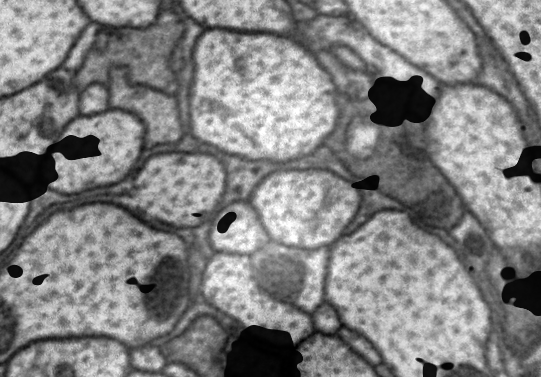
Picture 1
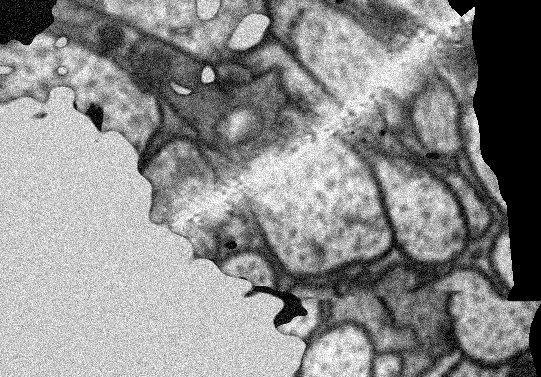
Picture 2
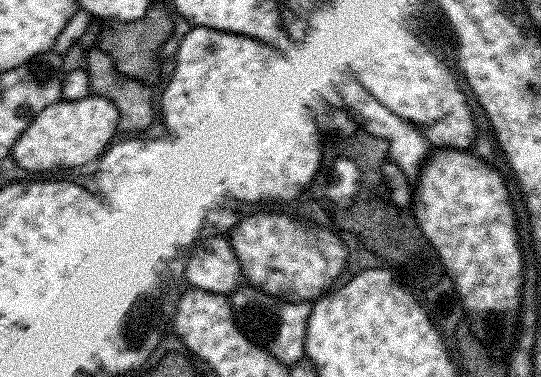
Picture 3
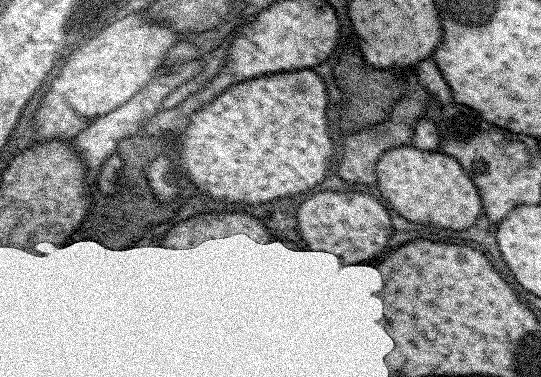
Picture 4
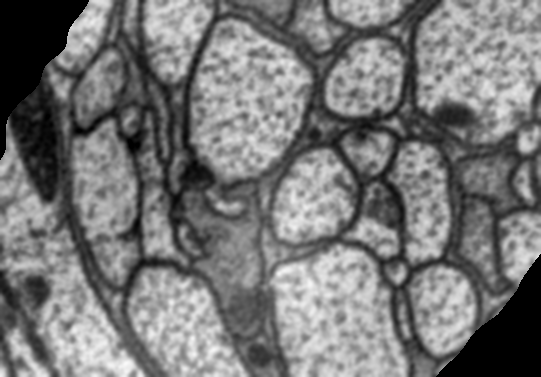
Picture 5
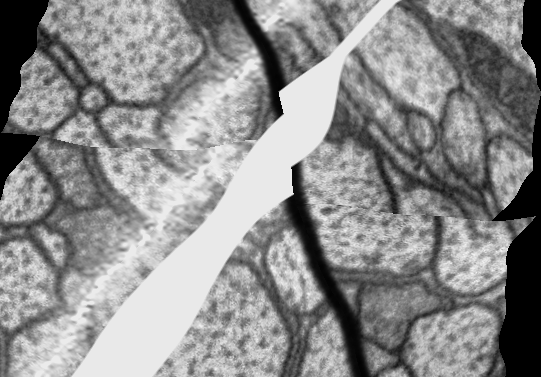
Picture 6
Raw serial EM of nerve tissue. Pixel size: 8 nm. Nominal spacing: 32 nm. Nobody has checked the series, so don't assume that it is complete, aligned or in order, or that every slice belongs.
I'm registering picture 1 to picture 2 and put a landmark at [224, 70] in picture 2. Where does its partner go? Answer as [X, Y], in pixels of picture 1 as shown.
[419, 139]

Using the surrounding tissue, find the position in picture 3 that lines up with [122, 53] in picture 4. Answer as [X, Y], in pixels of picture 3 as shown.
[393, 60]

